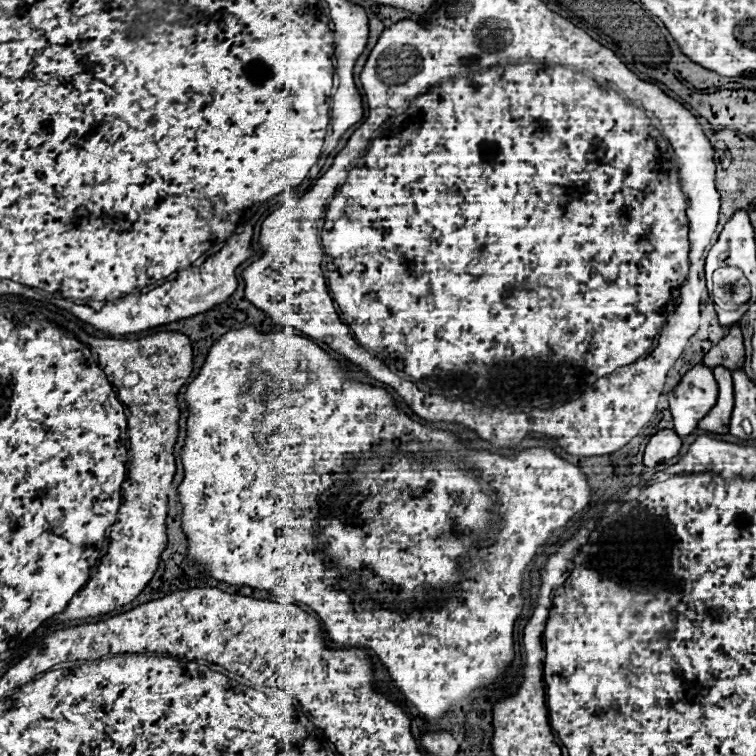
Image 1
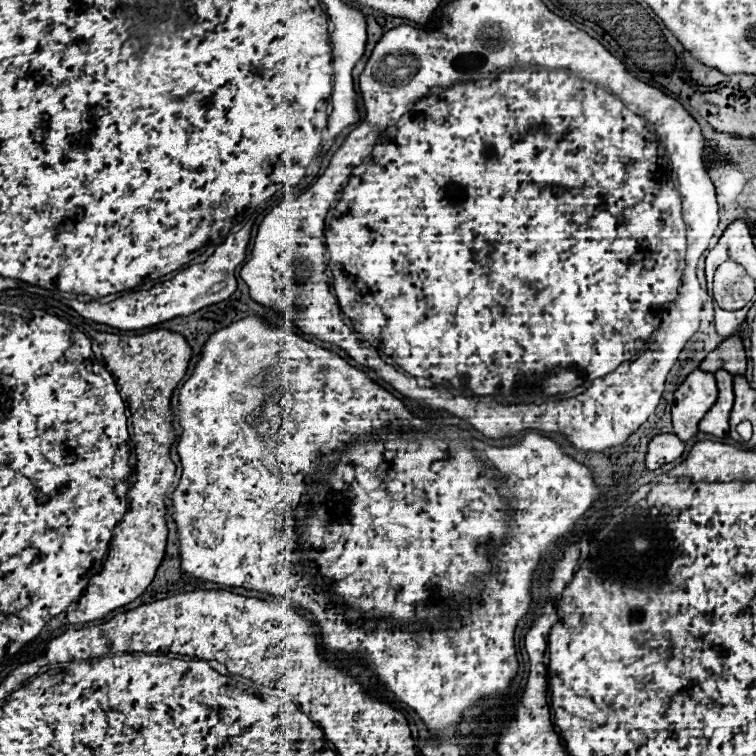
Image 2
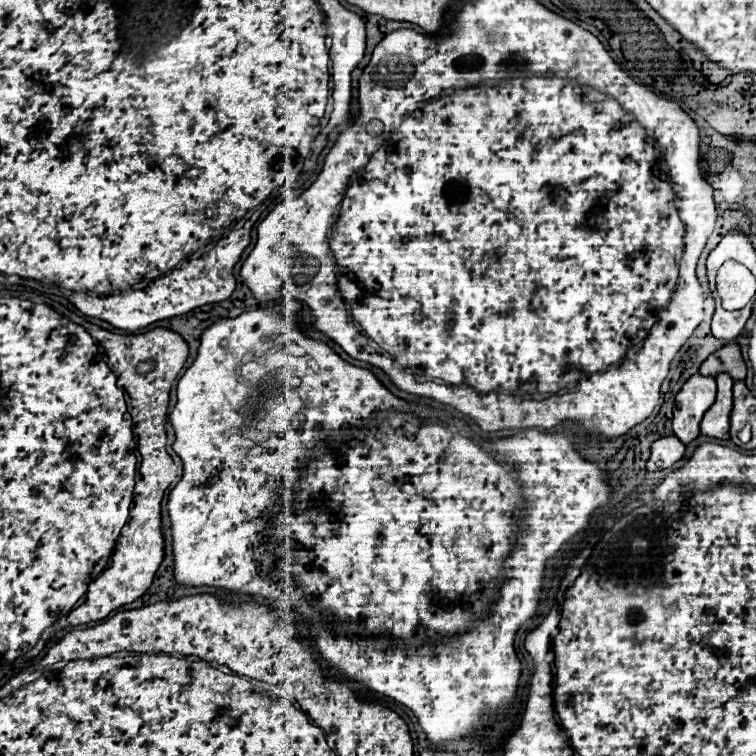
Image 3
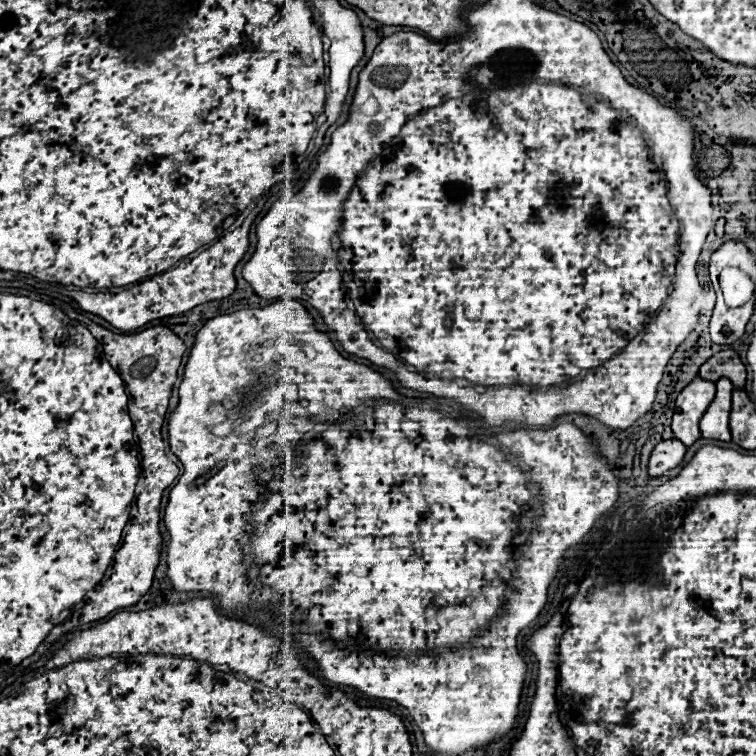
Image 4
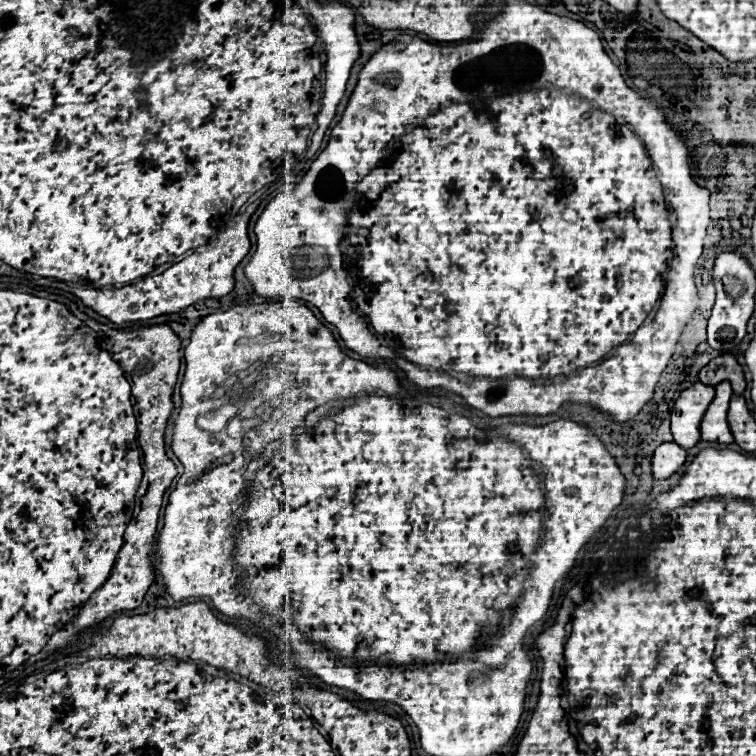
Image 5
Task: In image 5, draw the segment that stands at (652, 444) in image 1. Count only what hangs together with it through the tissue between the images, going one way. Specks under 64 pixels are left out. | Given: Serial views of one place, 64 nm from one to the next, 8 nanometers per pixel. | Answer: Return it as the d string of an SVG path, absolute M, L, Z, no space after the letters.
M664 442L654 450L652 456L652 476L658 480L674 474L686 460L686 450L674 442Z

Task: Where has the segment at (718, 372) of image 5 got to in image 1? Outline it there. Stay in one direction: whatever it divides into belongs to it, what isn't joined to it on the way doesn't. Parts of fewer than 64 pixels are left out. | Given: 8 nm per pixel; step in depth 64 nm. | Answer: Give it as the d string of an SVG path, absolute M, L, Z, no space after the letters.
M738 322L728 328L726 336L716 346L710 348L710 352L704 356L704 364L710 368L726 366L730 370L740 368L744 364L744 344Z

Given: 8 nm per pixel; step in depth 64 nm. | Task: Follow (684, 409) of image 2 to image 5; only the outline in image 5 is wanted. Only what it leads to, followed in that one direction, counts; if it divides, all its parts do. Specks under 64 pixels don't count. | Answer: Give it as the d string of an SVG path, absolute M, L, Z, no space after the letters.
M700 380L678 396L672 412L672 434L676 444L692 448L700 440L700 422L712 400L714 388L702 384Z

